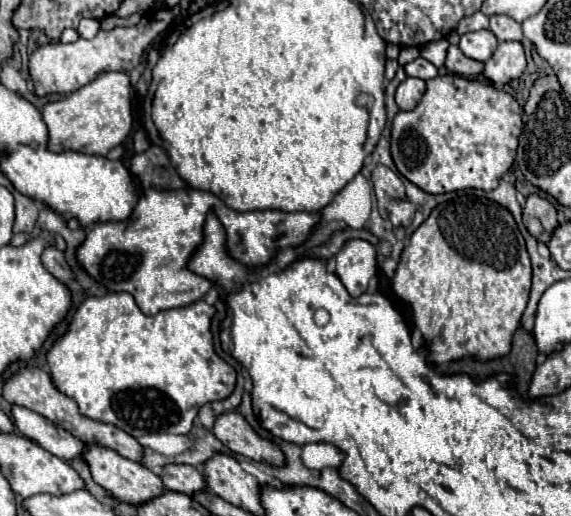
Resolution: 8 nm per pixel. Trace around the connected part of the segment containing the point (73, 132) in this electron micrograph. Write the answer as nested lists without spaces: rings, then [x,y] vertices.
[[[101,74],[87,86],[75,90],[63,100],[47,102],[43,106],[43,122],[49,128],[47,148],[51,152],[75,150],[83,154],[105,156],[111,148],[119,146],[131,130],[131,82],[127,74]]]

